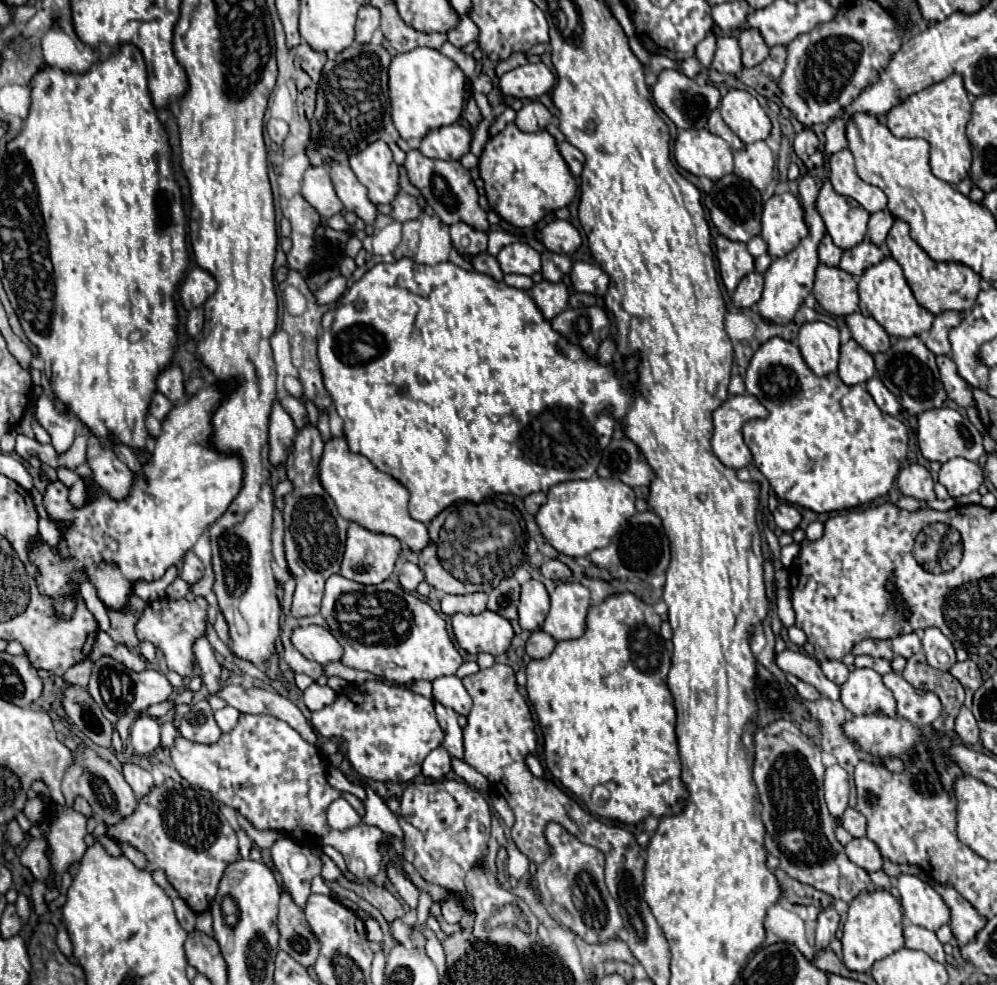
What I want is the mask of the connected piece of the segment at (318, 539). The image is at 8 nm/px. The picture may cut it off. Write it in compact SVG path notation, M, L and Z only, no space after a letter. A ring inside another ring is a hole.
M306 423L298 429L294 437L294 447L286 459L286 475L292 483L292 493L284 497L284 547L286 547L286 561L288 569L296 581L294 601L292 601L292 615L306 617L316 615L320 611L320 603L324 597L324 583L330 575L340 573L340 563L344 555L344 541L348 531L348 521L340 517L334 501L330 495L324 493L320 479L318 479L318 461L324 449L322 435L318 427Z

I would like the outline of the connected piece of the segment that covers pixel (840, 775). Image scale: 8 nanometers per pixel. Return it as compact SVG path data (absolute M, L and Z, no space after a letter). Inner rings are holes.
M834 765L826 769L824 777L824 793L826 793L826 803L830 809L830 815L838 823L844 815L844 811L850 807L850 783L848 783L848 773Z

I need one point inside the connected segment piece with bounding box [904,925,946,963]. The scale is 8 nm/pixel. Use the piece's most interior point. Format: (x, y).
(915, 937)

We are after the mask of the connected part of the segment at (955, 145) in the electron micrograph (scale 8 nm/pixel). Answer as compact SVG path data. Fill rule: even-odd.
M950 75L948 79L914 93L904 103L896 105L886 115L886 127L894 137L920 137L930 143L930 167L932 173L946 183L960 183L970 173L972 151L966 137L966 123L970 119L970 101L964 91L960 75Z

